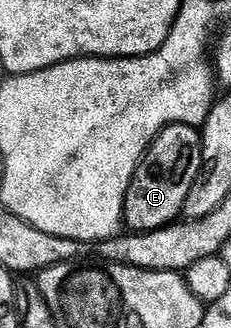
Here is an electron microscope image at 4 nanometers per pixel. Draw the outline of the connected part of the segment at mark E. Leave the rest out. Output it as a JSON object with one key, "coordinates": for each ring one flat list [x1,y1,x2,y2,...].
{"coordinates":[[173,124,155,138,126,195,125,223,135,233,154,232,175,223,202,175,202,133,193,124]]}

